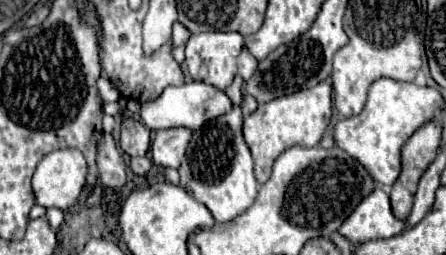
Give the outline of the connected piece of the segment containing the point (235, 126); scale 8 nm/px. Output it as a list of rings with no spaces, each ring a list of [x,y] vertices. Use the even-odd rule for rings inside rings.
[[[232,107],[228,113],[204,123],[204,127],[192,133],[186,159],[178,169],[182,187],[204,203],[218,223],[226,223],[242,215],[258,195],[254,161],[242,137],[242,123],[244,117],[240,107]]]

